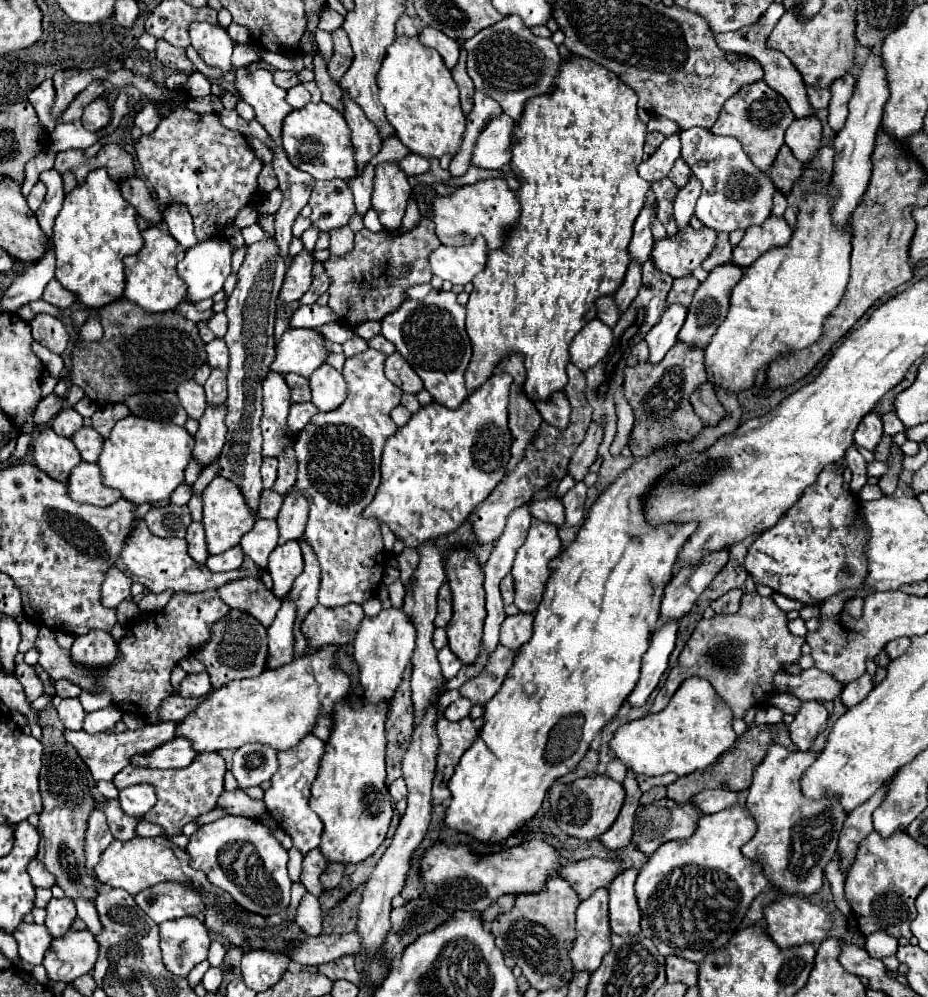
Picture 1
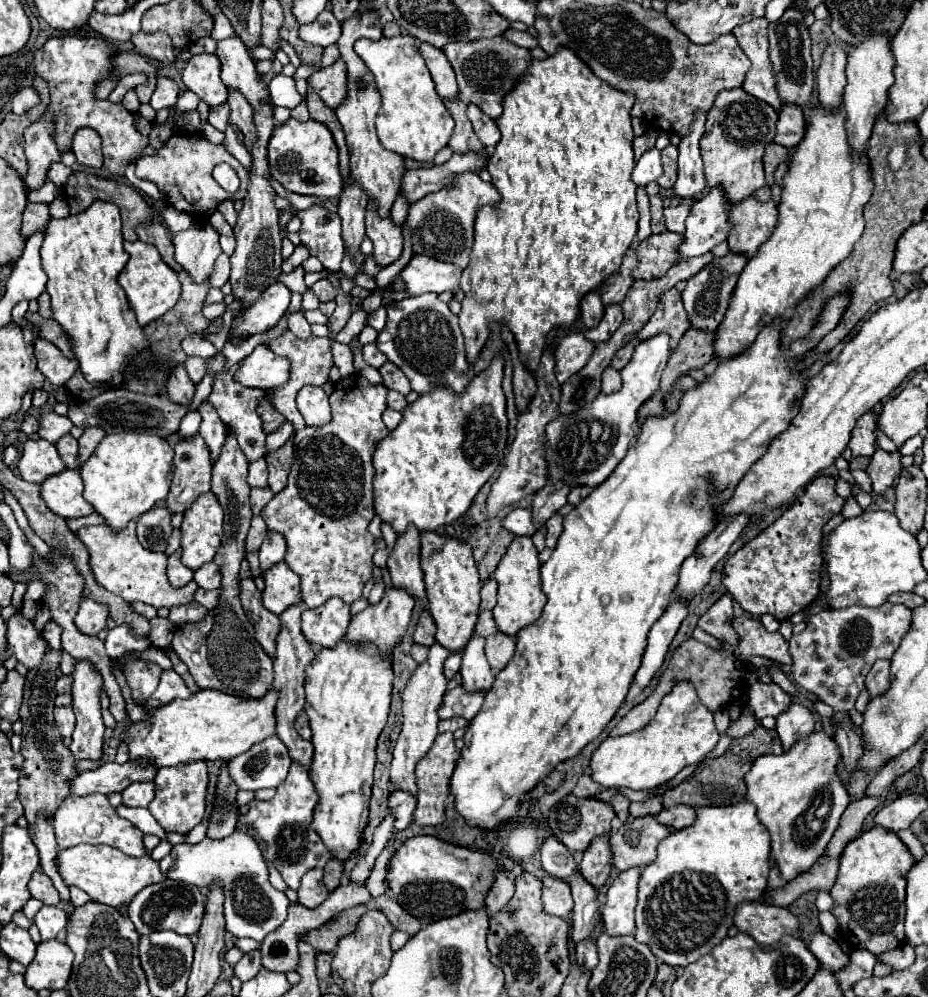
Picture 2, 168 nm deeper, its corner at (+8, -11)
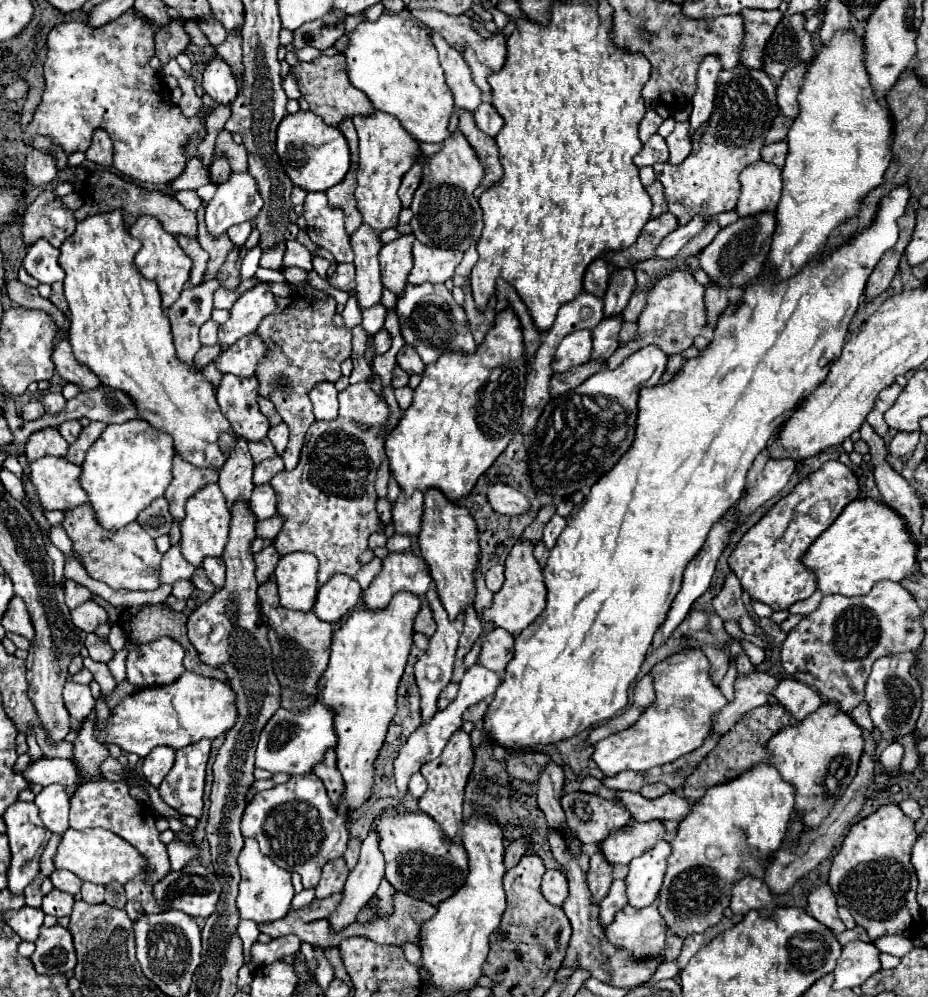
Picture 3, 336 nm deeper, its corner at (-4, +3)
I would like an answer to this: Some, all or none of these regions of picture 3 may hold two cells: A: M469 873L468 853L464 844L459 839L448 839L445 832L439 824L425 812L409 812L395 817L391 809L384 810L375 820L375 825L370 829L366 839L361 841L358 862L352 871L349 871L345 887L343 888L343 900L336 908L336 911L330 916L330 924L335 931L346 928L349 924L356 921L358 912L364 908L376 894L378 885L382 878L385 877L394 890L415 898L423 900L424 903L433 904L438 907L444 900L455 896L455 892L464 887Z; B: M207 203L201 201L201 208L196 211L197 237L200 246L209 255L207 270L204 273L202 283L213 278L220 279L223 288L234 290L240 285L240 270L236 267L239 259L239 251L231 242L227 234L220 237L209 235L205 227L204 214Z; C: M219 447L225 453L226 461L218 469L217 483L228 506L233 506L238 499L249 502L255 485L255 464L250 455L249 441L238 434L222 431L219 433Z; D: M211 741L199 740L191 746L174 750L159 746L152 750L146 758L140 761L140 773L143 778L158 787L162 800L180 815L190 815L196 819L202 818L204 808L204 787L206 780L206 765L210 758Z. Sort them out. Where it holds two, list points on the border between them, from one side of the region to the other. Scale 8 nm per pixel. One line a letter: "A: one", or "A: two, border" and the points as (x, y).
A: two, border (374, 825), (379, 836), (379, 849), (384, 858), (385, 876)
B: two, border (234, 246), (217, 271), (217, 277)
C: one
D: two, border (175, 750), (173, 763), (158, 787)

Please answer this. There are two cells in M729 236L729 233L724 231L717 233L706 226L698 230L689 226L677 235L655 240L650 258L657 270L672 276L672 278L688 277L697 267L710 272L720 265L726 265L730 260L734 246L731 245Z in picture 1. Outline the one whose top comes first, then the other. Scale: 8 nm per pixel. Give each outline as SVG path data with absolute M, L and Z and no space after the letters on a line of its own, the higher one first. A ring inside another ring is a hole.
M689 226L677 235L655 240L650 258L662 273L688 277L710 257L717 237L717 232L706 226L698 230Z
M722 231L718 232L717 235L716 247L714 247L714 251L712 251L710 257L708 257L708 259L702 263L701 267L708 272L713 271L720 265L726 265L732 256L732 249L734 249L734 246L731 245L729 241L729 233Z

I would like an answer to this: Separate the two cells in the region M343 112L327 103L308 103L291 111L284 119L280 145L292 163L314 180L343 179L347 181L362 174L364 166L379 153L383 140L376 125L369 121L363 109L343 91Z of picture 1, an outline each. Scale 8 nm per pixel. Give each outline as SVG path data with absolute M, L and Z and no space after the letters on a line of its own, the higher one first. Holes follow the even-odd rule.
M343 91L341 100L343 115L351 131L351 143L355 148L358 173L362 174L364 166L381 150L383 140L376 125L369 121L363 109L357 106L347 92Z
M308 103L301 109L291 111L284 119L280 145L292 163L314 180L343 179L347 181L359 175L355 148L351 143L351 131L343 112L327 103Z

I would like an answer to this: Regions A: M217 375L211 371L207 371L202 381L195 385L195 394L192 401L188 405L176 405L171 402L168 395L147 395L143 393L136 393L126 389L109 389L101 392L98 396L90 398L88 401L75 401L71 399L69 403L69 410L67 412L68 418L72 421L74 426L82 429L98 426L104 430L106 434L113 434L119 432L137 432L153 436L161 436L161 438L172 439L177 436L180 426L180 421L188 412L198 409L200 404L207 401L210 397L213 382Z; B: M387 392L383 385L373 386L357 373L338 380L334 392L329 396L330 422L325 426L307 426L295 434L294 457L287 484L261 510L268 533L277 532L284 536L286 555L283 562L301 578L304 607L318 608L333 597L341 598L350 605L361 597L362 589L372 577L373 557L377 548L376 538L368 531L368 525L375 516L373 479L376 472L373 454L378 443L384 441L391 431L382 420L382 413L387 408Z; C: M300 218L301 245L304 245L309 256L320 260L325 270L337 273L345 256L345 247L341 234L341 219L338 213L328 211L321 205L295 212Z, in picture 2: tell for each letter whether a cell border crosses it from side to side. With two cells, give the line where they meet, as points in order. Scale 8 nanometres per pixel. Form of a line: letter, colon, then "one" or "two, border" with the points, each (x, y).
A: one
B: one
C: one

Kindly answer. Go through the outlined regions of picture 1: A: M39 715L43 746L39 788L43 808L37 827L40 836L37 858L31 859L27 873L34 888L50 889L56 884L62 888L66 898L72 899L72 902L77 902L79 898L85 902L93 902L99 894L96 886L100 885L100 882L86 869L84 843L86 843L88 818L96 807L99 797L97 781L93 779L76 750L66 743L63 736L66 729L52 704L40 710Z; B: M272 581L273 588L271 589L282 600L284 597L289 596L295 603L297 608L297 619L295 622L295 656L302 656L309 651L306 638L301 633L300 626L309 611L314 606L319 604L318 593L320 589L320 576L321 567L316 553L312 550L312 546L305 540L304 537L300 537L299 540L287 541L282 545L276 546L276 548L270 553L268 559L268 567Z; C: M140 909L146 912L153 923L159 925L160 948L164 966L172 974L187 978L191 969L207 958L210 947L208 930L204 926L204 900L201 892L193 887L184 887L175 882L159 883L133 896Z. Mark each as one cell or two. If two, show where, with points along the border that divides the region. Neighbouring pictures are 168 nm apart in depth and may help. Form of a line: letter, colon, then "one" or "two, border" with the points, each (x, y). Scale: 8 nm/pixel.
A: two, border (37, 857), (53, 876), (55, 883)
B: two, border (298, 540), (303, 559), (303, 568), (293, 581), (288, 592), (289, 595)
C: two, border (202, 921), (195, 916), (187, 915), (169, 919), (159, 926)

